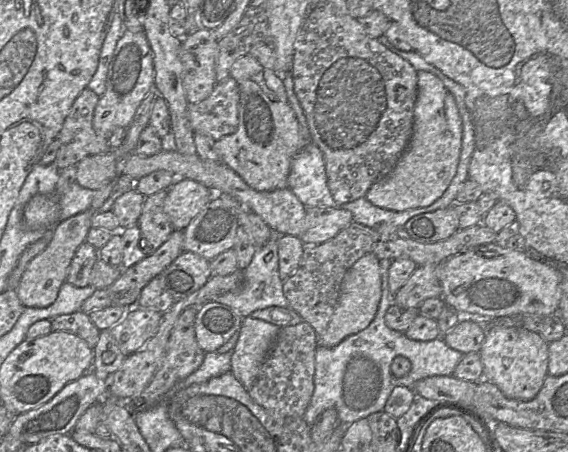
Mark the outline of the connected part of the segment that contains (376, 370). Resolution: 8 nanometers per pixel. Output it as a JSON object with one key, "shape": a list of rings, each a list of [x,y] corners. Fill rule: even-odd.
{"shape":[[[381,259],[381,299],[372,322],[362,331],[352,334],[334,347],[318,345],[315,351],[314,392],[303,416],[312,426],[325,410],[333,408],[343,425],[366,418],[372,413],[383,411],[395,385],[412,388],[418,381],[437,375],[452,375],[464,354],[449,347],[443,337],[430,341],[408,338],[403,332],[389,328],[385,314],[394,303],[394,294],[388,286],[388,269],[392,260]],[[396,356],[405,356],[411,362],[411,370],[403,377],[394,378],[391,363]]]}

